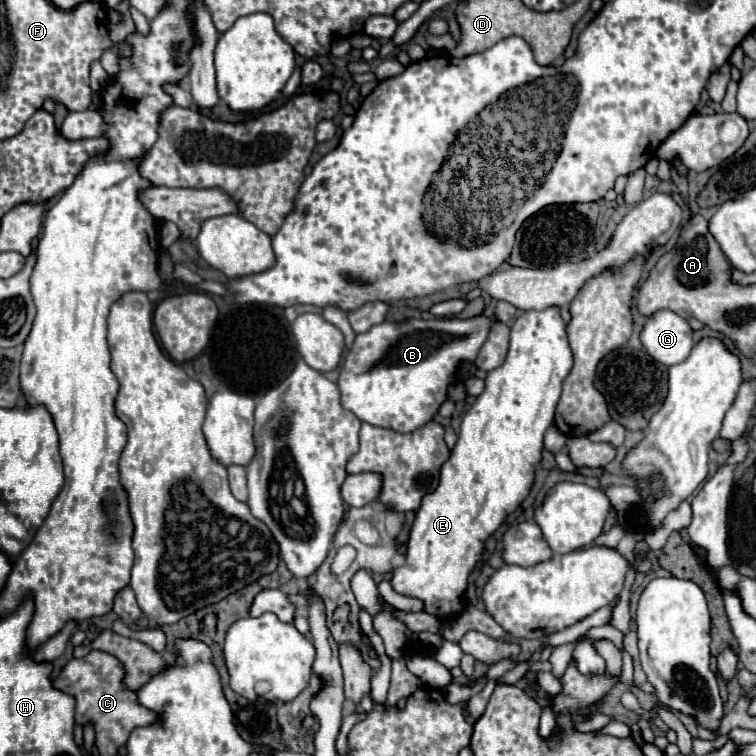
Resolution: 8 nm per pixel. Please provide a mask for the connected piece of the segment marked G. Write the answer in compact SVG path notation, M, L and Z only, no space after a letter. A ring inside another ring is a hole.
M659 310L647 318L641 342L647 354L665 366L683 362L695 344L689 322L671 310Z

